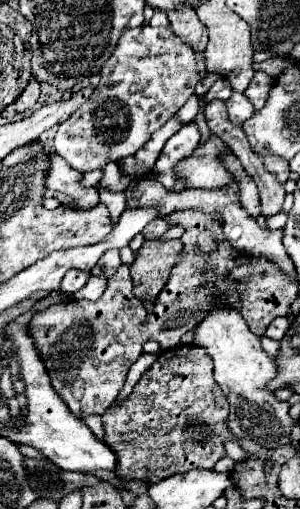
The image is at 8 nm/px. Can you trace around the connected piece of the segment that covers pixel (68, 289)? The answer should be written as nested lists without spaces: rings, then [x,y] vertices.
[[[77,269],[67,271],[67,275],[61,281],[61,293],[71,295],[71,293],[79,291],[87,283],[87,279],[89,279],[89,275],[85,271],[77,271]]]

